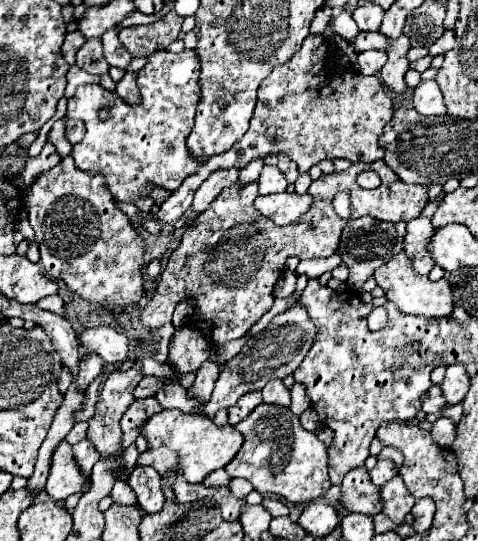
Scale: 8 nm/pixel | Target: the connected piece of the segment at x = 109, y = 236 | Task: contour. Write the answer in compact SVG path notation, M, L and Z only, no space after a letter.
M70 155L62 157L56 167L48 169L48 173L38 177L36 183L26 189L24 207L28 211L32 229L36 231L40 265L48 277L62 281L80 299L98 307L108 307L110 311L136 305L142 299L146 241L130 223L128 215L116 207L116 199L112 197L102 173L80 171Z

